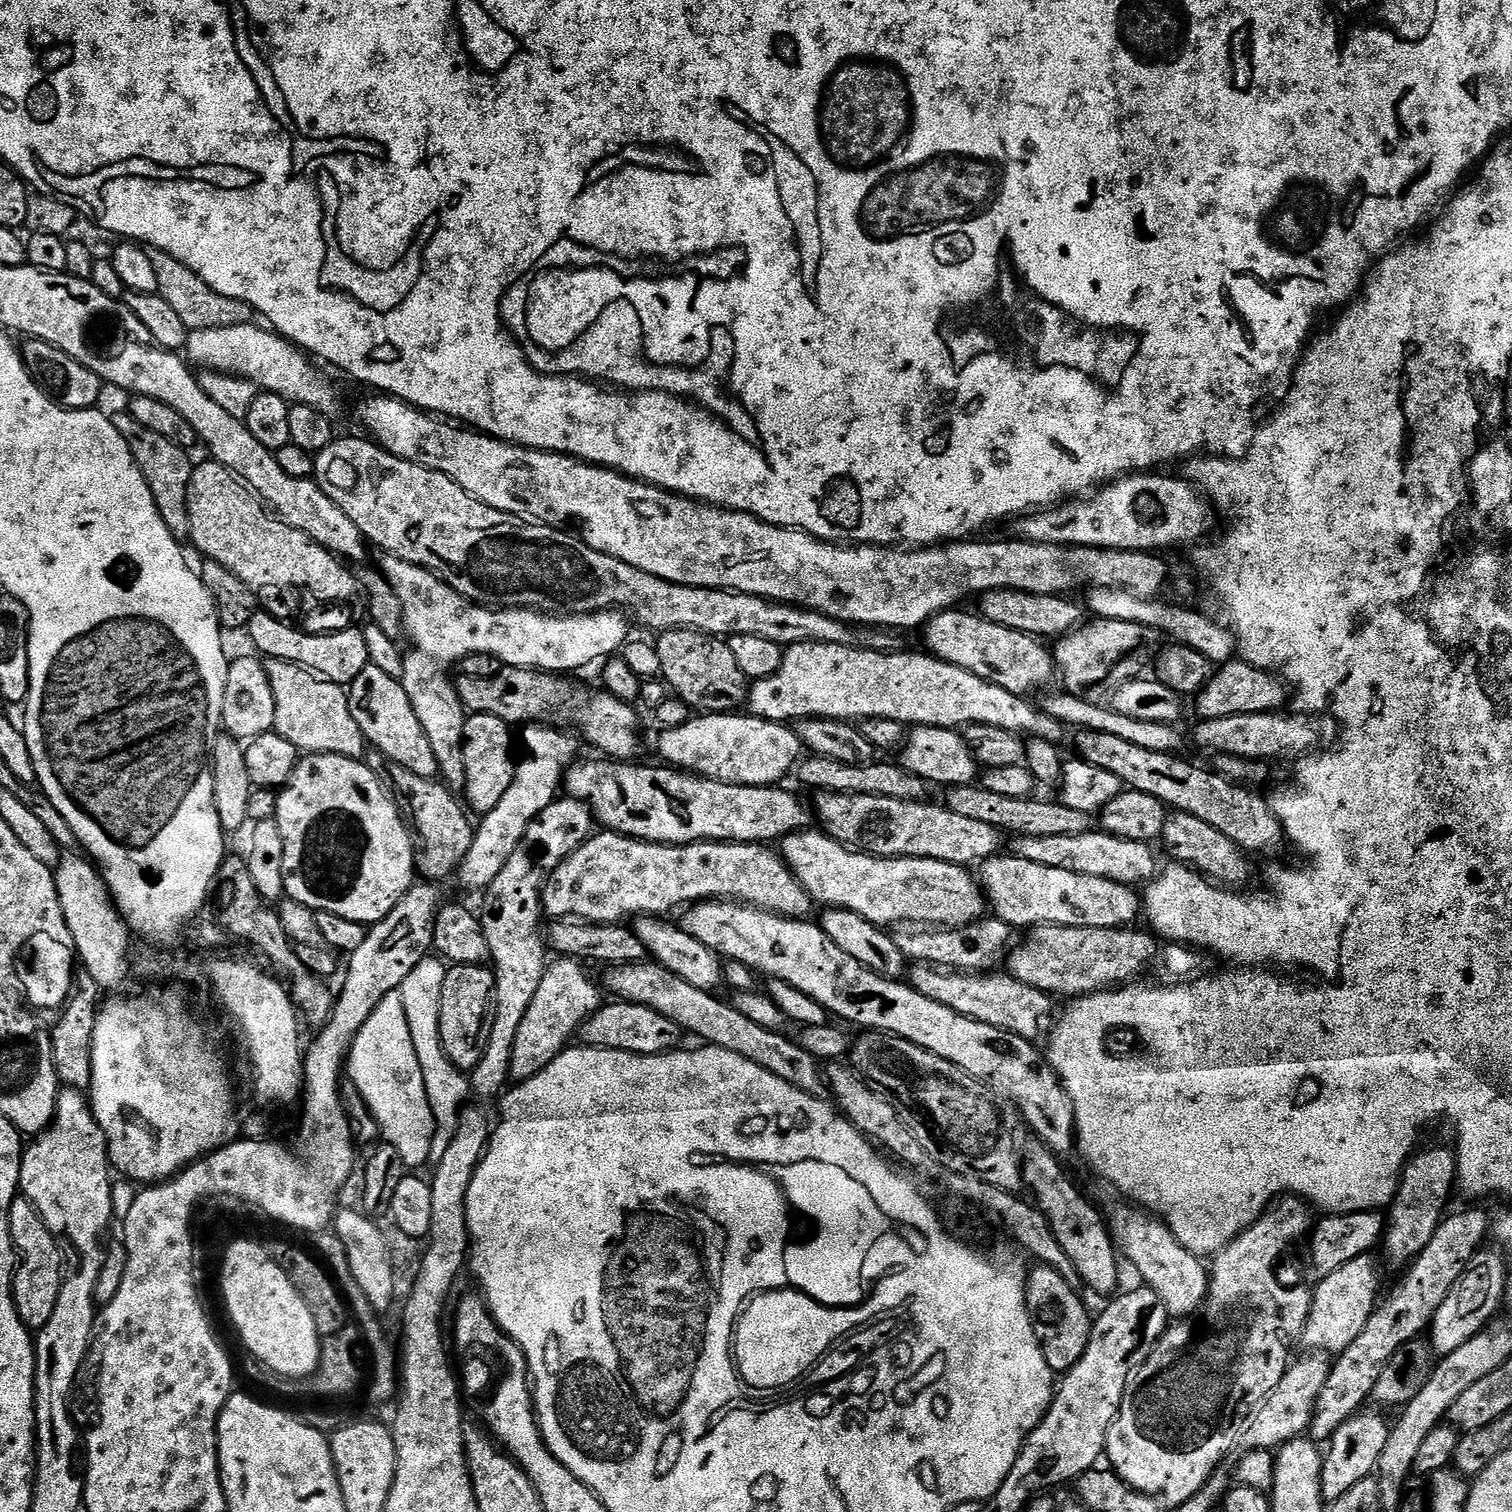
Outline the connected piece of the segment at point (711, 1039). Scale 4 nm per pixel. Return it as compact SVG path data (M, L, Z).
M655 962L618 964L609 967L605 972L608 973L604 976L605 985L603 984L603 987L606 992L606 987L608 987L608 992L612 995L609 997L625 1000L631 1004L650 1006L650 1010L656 1010L658 1014L662 1014L662 1018L670 1018L670 1022L677 1024L681 1033L688 1035L689 1032L690 1035L700 1039L697 1041L713 1048L730 1050L730 1054L738 1054L742 1058L754 1062L754 1066L762 1066L762 1070L770 1070L770 1074L774 1074L774 1078L782 1078L782 1082L790 1082L790 1086L794 1086L806 1094L820 1096L825 1091L826 1079L820 1060L807 1053L791 1035L788 1037L788 1034L784 1032L766 1030L766 1026L758 1026L758 1022L750 1022L750 1018L746 1018L746 1014L738 1014L736 1007L727 999L719 1000L719 995L706 990L698 990L698 986L690 986L690 982L682 982L682 978L678 978L678 974L670 974L670 970L666 970L661 964Z

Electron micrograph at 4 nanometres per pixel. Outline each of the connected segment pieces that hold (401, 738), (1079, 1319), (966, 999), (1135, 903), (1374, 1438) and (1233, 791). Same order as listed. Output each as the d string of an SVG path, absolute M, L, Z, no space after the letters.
M368 664L347 685L350 714L354 714L354 722L358 722L358 730L362 730L365 741L375 751L386 754L390 762L398 762L410 770L410 774L418 774L422 778L433 778L439 768L434 758L434 750L430 750L430 740L418 722L418 714L414 714L414 706L410 706L410 698L406 694L399 679L390 677L378 666Z
M1037 1263L1036 1269L1026 1276L1028 1289L1028 1313L1034 1326L1034 1334L1042 1346L1042 1354L1053 1374L1063 1374L1072 1369L1082 1358L1092 1333L1093 1313L1085 1303L1083 1295L1075 1292L1073 1287L1062 1278L1058 1270L1050 1265Z
M916 962L907 969L906 980L918 990L918 994L934 998L934 1002L942 1002L942 1006L950 1006L950 1010L966 1018L998 1026L1033 1042L1039 1041L1039 1036L1041 1039L1054 1023L1053 997L1007 974L996 975L1000 974L969 974L963 970L945 970L934 964Z
M997 854L979 865L978 879L983 887L987 903L994 911L995 919L1003 920L1013 929L1031 929L1038 924L1062 926L1086 926L1087 928L1122 928L1131 925L1132 919L1142 912L1142 900L1135 887L1116 884L1113 880L1074 874L1070 870L1058 870L1054 866L1042 866L1038 862L1022 860L1015 854Z
M1362 1410L1342 1424L1329 1441L1329 1452L1323 1457L1320 1471L1320 1493L1325 1503L1331 1504L1342 1498L1355 1482L1360 1482L1373 1475L1379 1467L1382 1452L1389 1440L1391 1427L1380 1415L1369 1410Z
M1080 730L1075 733L1075 755L1094 766L1102 766L1112 774L1118 774L1120 781L1133 792L1150 794L1158 798L1169 809L1196 815L1209 826L1220 830L1245 853L1276 852L1285 847L1284 827L1272 812L1271 803L1258 796L1249 787L1233 782L1211 767L1199 768L1180 754L1160 753L1143 749L1134 742L1104 732Z

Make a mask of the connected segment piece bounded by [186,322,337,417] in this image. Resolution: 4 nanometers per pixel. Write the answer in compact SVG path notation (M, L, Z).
M253 322L225 328L189 331L187 359L192 362L197 360L201 364L201 369L232 373L234 376L252 381L257 389L275 392L289 401L314 406L327 416L335 417L336 392L316 373L317 365L283 336L267 327L259 328L258 325L259 323Z

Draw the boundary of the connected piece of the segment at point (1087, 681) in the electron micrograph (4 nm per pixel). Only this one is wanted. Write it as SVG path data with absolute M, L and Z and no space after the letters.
M1089 619L1079 626L1060 636L1055 641L1056 648L1051 649L1055 667L1064 675L1063 686L1075 696L1087 697L1088 691L1095 684L1100 684L1116 668L1119 660L1124 660L1146 636L1146 630L1134 622L1118 622L1117 620Z

